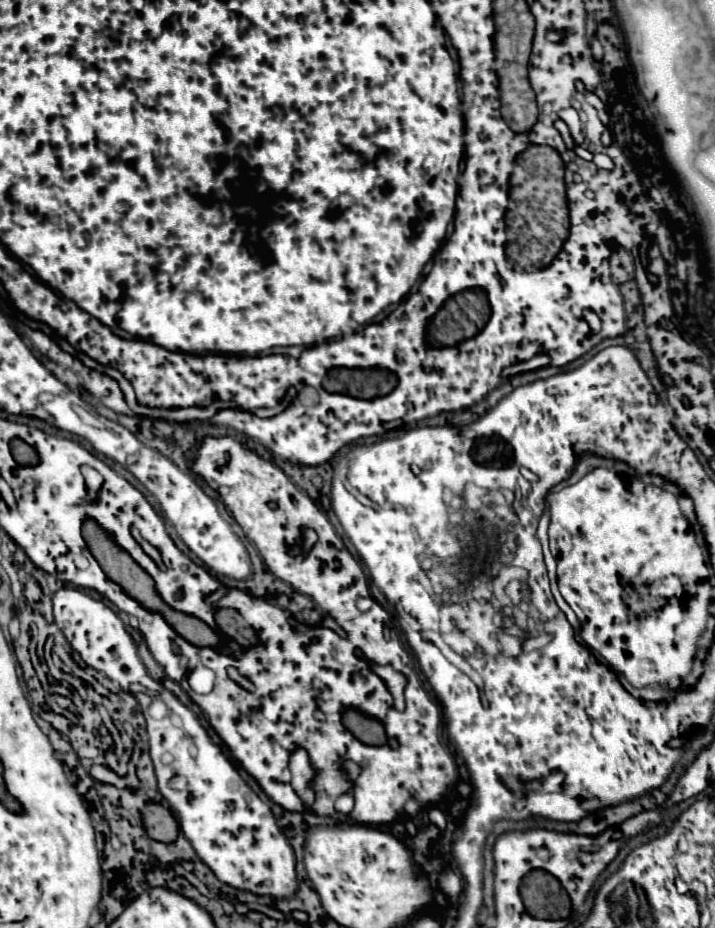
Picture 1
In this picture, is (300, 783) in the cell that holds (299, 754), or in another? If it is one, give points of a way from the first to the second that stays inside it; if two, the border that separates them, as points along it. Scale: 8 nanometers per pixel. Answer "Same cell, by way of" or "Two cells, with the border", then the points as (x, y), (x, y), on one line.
Same cell, by way of (298, 769)

